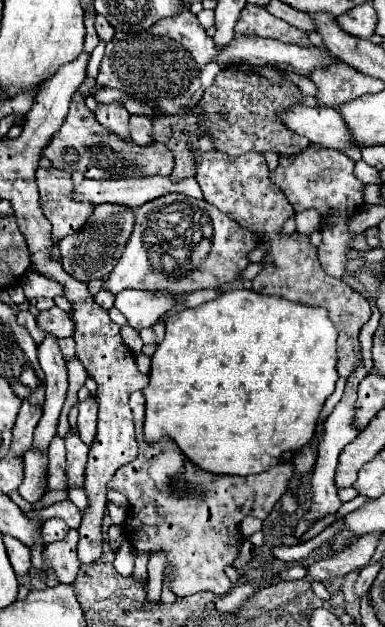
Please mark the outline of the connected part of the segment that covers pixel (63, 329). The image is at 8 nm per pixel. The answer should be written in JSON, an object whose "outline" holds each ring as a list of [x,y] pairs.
{"outline":[[[60,307],[40,311],[40,315],[36,317],[36,323],[38,323],[38,329],[42,329],[44,333],[50,333],[50,335],[56,335],[56,337],[72,337],[74,335],[72,319]]]}

